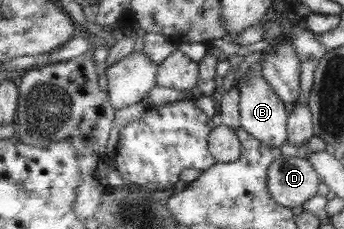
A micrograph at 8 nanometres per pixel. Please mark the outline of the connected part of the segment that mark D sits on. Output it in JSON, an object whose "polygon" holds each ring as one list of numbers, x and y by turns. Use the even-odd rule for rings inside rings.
{"polygon":[[279,156,269,167,268,186,272,198,282,206,303,206,317,196,320,173,307,158]]}

